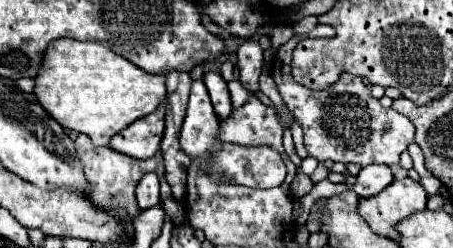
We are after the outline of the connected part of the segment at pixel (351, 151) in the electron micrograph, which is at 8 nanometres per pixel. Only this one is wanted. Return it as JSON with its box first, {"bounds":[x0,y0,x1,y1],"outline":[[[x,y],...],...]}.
{"bounds":[273,25,415,179],"outline":[[[317,25],[307,35],[293,35],[279,51],[273,65],[273,79],[277,89],[287,103],[289,111],[303,127],[305,149],[309,155],[317,157],[319,163],[357,163],[361,167],[371,163],[381,163],[391,167],[395,179],[405,179],[407,171],[399,165],[399,155],[413,143],[415,127],[413,123],[393,109],[381,107],[379,99],[375,99],[361,77],[351,73],[341,73],[339,81],[329,89],[307,89],[301,87],[291,77],[291,57],[297,43],[307,38],[333,38],[335,30],[329,25]]]}

